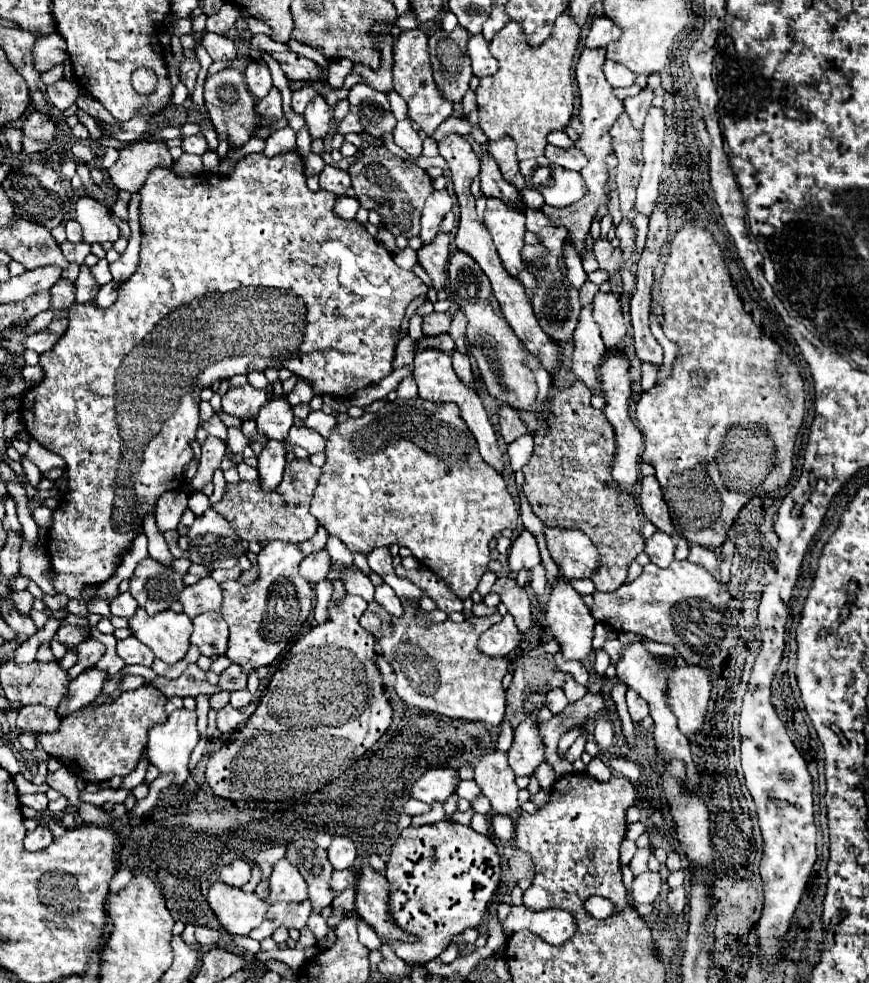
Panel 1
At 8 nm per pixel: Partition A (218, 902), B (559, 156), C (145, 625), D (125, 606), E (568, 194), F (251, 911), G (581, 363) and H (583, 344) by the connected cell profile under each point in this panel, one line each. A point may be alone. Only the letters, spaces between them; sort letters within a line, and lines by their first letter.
A F
B
C
D
E
G H

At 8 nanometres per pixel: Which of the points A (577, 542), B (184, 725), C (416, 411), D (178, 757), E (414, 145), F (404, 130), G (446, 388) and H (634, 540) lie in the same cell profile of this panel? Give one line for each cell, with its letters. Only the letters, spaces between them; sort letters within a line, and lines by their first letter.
A
B D
C
E F
G
H

